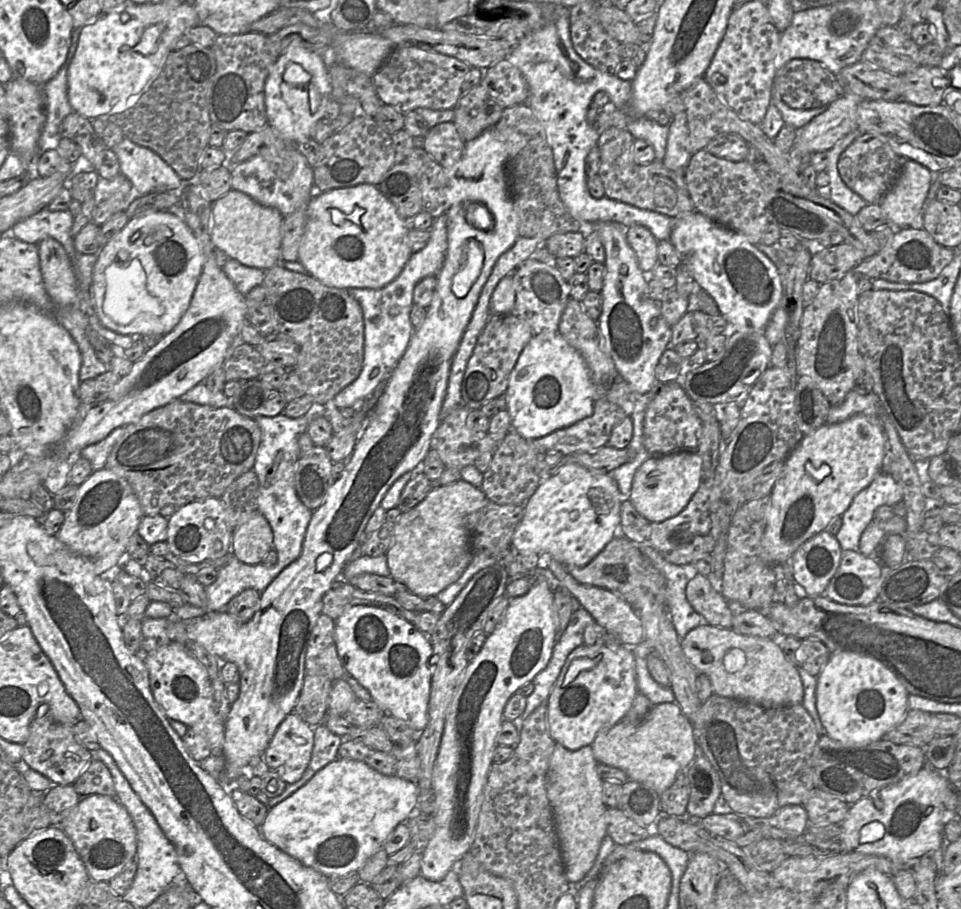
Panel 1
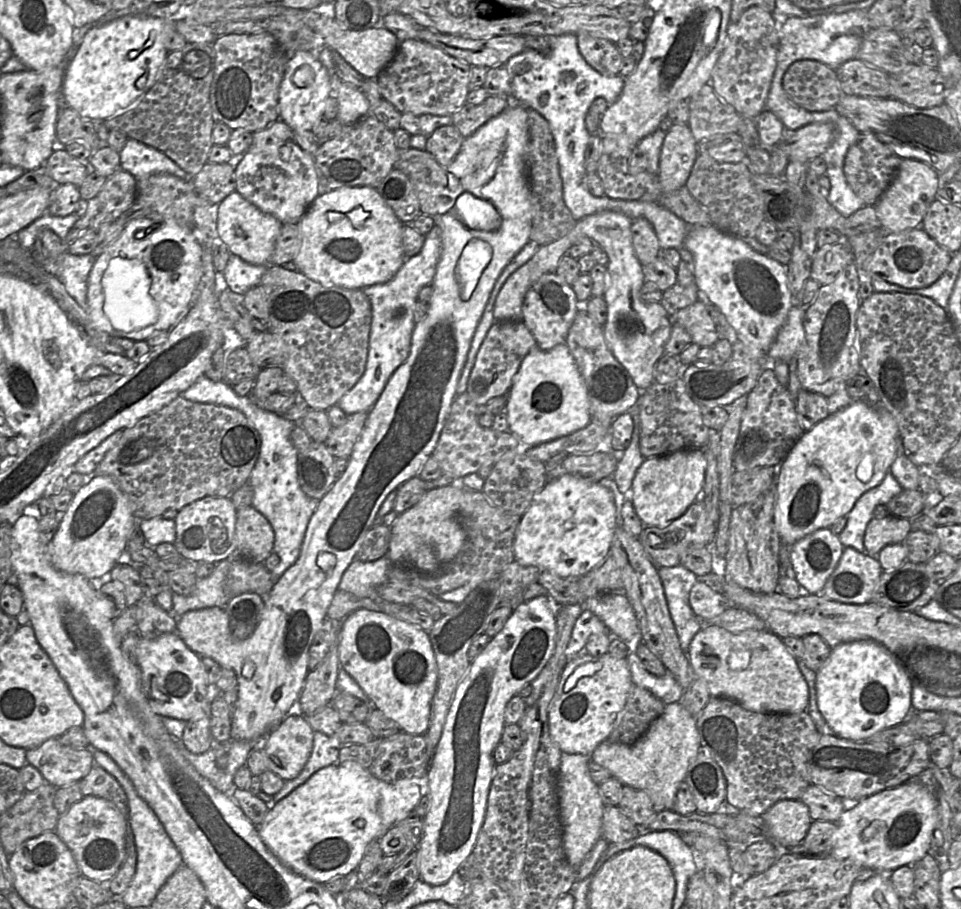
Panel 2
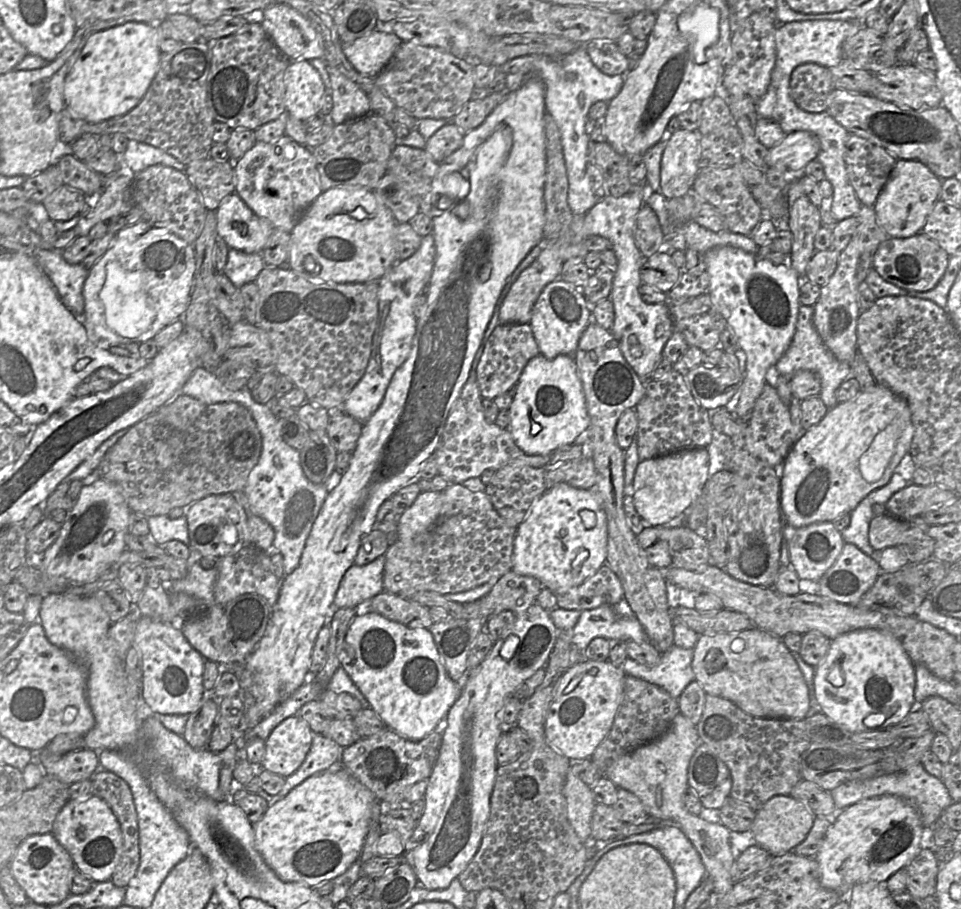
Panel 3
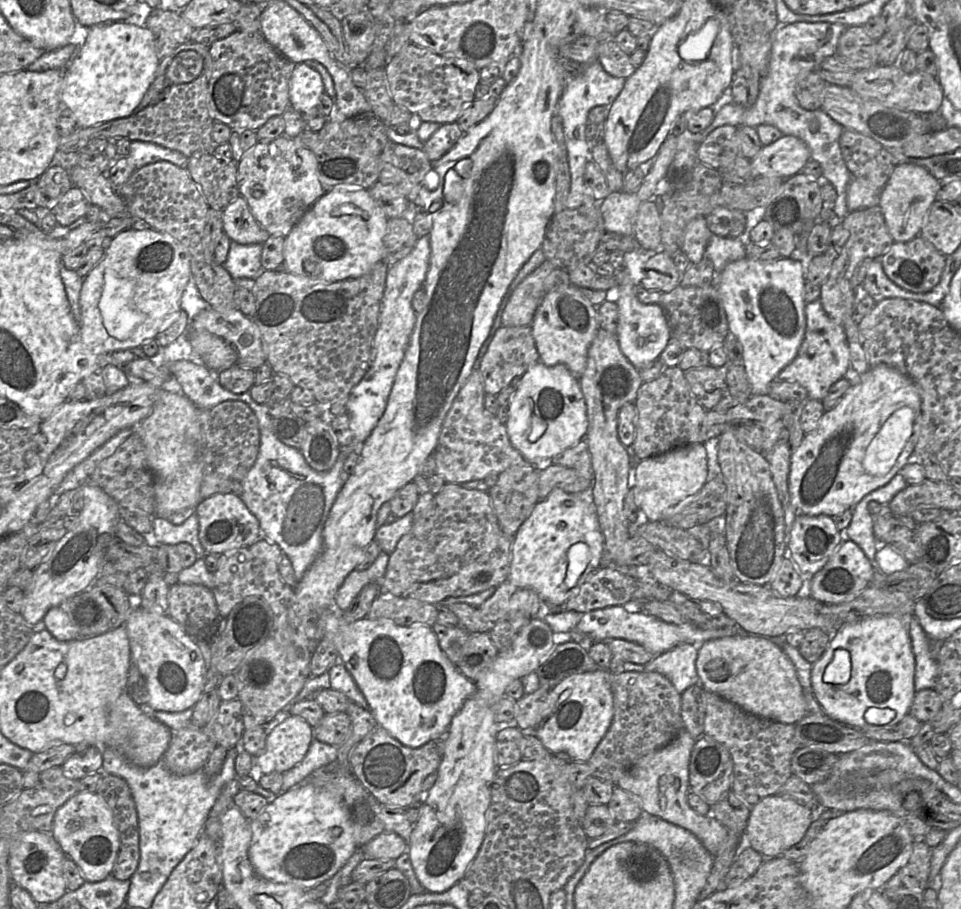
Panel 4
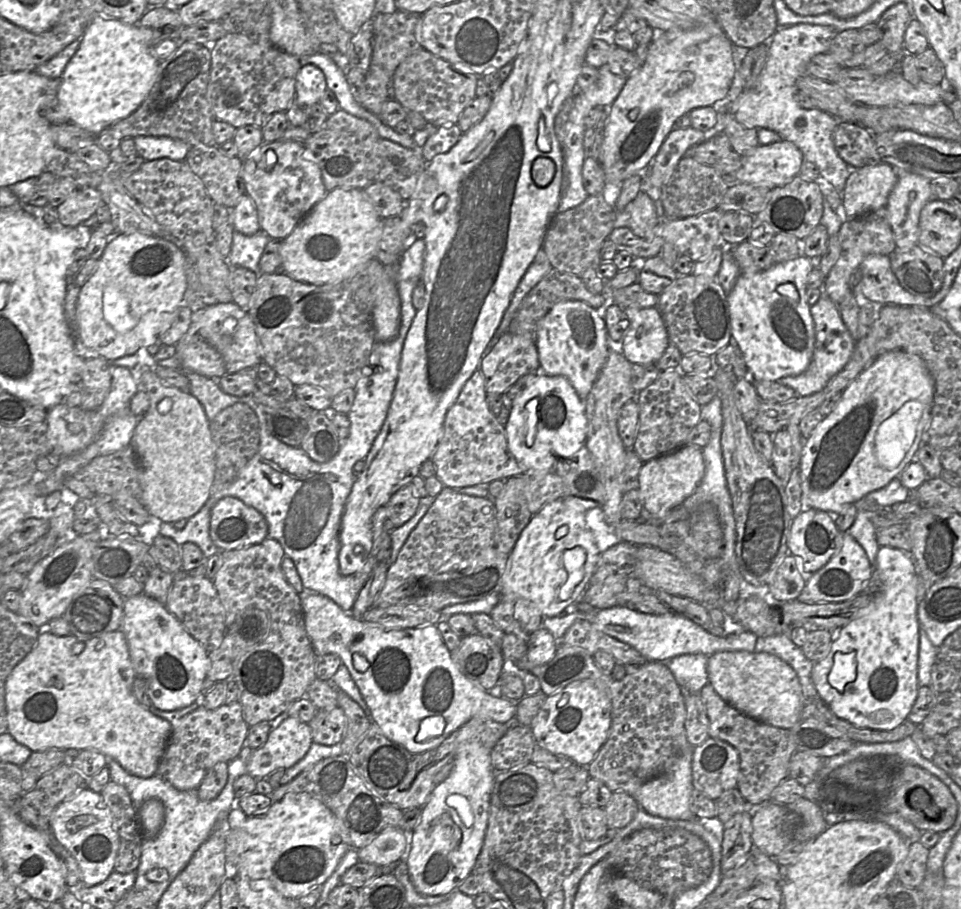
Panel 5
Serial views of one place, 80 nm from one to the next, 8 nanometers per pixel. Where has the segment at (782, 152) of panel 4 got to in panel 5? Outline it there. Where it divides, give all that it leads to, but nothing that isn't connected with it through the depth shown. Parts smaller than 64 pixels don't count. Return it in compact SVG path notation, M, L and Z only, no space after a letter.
M787 140L759 144L749 154L741 157L742 164L736 173L737 180L769 189L792 181L799 175L804 161L800 149Z

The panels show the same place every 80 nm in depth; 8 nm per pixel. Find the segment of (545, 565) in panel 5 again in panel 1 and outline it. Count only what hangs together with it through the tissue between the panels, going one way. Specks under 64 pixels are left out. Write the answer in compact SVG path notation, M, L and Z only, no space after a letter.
M567 464L563 466L558 473L549 477L544 481L536 492L530 497L530 499L525 503L524 506L524 516L518 525L513 537L512 537L512 547L517 552L531 551L539 555L549 554L554 560L563 565L575 565L578 567L586 566L590 561L592 561L604 548L605 546L616 536L621 536L618 532L620 529L621 521L621 504L622 500L629 499L629 495L623 496L620 492L617 482L608 473L593 473L585 467L578 464Z

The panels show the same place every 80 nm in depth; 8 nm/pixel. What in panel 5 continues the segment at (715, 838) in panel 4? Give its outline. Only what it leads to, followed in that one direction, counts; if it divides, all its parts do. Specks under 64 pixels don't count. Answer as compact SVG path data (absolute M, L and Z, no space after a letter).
M690 744L675 761L665 768L661 774L642 784L632 797L647 813L672 820L694 820L696 815L690 808L692 792L692 757L694 747Z

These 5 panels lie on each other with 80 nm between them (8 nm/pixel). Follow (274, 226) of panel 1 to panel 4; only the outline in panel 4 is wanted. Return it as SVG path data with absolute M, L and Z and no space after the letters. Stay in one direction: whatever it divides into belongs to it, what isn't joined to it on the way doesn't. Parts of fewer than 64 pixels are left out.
M238 196L223 210L224 233L239 244L263 244L270 234L259 225L244 197Z

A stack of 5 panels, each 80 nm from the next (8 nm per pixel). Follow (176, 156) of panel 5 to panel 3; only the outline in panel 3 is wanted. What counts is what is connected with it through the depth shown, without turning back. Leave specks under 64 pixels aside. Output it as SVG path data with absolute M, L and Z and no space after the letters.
M130 139L121 162L127 172L137 174L149 166L161 164L186 173L187 166L172 155L152 145Z

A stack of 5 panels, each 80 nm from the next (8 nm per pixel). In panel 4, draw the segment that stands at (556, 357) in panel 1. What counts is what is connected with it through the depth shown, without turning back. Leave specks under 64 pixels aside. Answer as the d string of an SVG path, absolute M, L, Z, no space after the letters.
M541 361L521 377L509 407L506 430L512 445L536 469L551 465L551 459L564 450L586 440L587 405L580 381L564 364L547 366Z

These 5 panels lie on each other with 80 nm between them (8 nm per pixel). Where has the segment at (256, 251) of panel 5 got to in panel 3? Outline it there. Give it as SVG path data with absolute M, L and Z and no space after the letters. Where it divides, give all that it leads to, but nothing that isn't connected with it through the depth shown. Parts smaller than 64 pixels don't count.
M230 248L228 260L222 272L240 289L246 283L255 282L265 267L262 253L245 253Z

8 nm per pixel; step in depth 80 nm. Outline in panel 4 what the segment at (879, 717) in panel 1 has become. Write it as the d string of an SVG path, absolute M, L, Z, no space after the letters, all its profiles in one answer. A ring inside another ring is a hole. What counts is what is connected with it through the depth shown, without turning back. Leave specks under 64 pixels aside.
M892 615L865 617L829 633L830 643L821 658L813 663L811 673L814 695L828 717L860 730L882 730L898 724L909 714L916 693L915 657L906 618ZM873 708L892 709L895 717L887 724L871 725L867 723L865 714Z

